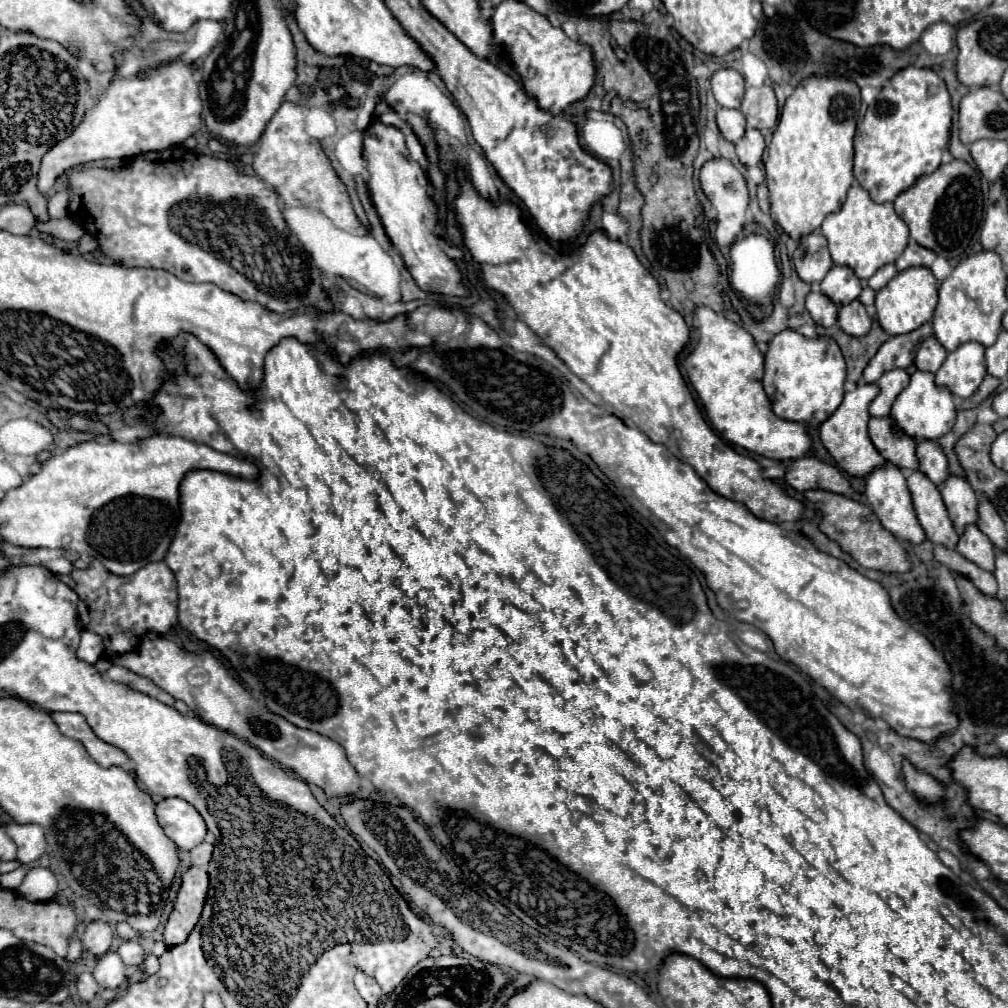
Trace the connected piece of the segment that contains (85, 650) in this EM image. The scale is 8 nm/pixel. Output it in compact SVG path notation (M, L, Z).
M85 630L81 636L81 644L77 648L77 656L89 664L95 664L97 658L103 654L103 638L91 630Z

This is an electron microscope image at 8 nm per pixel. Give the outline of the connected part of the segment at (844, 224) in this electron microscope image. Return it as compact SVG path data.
M859 184L851 186L843 208L825 218L821 232L829 242L833 262L851 266L861 280L871 278L881 266L895 262L909 242L909 228L895 214L893 202L873 202L869 192Z

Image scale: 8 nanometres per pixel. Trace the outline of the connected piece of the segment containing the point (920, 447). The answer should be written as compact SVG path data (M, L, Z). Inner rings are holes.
M921 440L917 444L917 458L919 458L919 470L929 476L929 480L937 486L943 484L949 476L947 468L947 456L937 444L937 440Z

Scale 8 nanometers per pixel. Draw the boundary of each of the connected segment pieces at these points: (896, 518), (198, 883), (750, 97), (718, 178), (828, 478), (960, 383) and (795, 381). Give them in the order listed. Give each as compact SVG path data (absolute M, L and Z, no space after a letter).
M885 462L883 466L869 472L869 476L865 480L867 480L867 486L865 486L867 504L873 508L875 516L881 520L881 524L889 532L893 532L893 536L897 536L899 540L909 540L911 544L921 544L925 540L925 532L915 516L913 500L907 490L907 482L905 482L905 476L901 474L901 468L891 462Z
M193 866L183 874L183 882L181 882L181 890L177 894L175 908L169 916L169 922L163 932L163 942L169 948L179 946L189 938L191 930L195 928L195 924L201 918L207 890L209 890L209 876L203 868Z
M763 84L757 88L749 86L741 102L741 112L747 118L749 126L759 128L759 130L773 128L779 116L779 106L777 106L773 88L769 84Z
M713 158L703 164L701 174L701 188L705 196L711 200L711 204L717 210L717 228L715 228L715 240L719 246L733 244L737 234L743 230L743 224L747 220L747 204L749 204L749 190L745 184L743 174L725 158Z
M805 456L805 458L793 460L787 470L785 480L797 492L821 488L821 490L829 490L835 494L843 494L853 500L861 500L861 494L849 486L847 478L835 466L823 462L815 456Z
M967 342L949 352L947 360L935 374L935 382L947 386L949 392L957 398L969 398L985 376L985 346L979 342Z
M787 328L769 340L763 386L771 400L773 412L779 418L805 424L821 424L841 404L845 392L843 382L845 360L839 344L831 336L807 338L797 330Z

